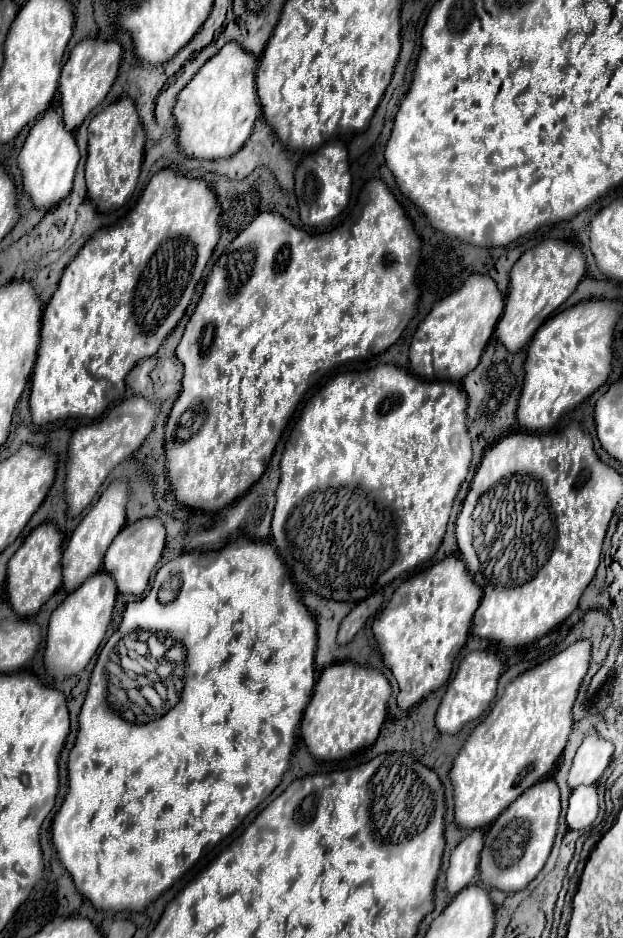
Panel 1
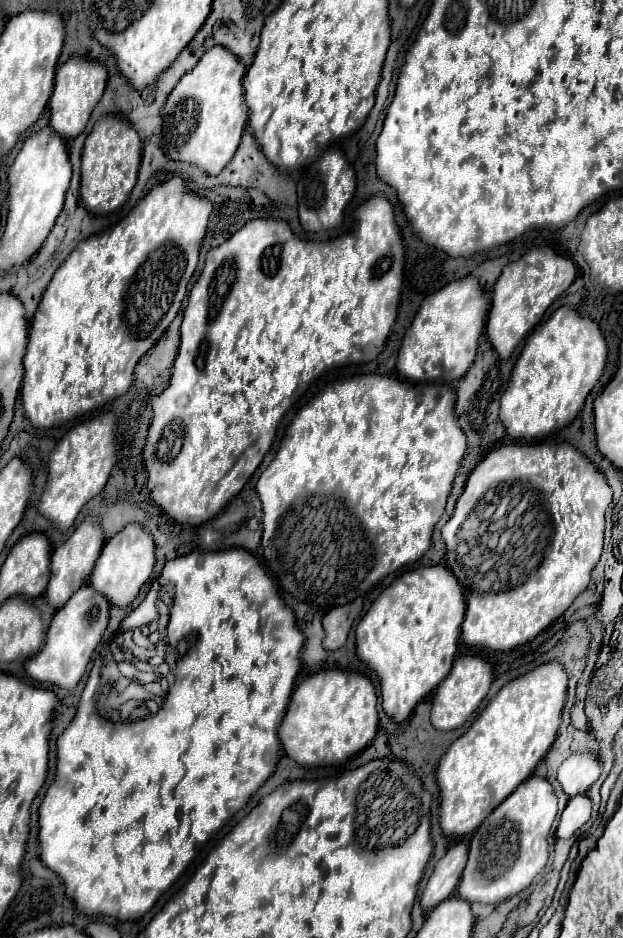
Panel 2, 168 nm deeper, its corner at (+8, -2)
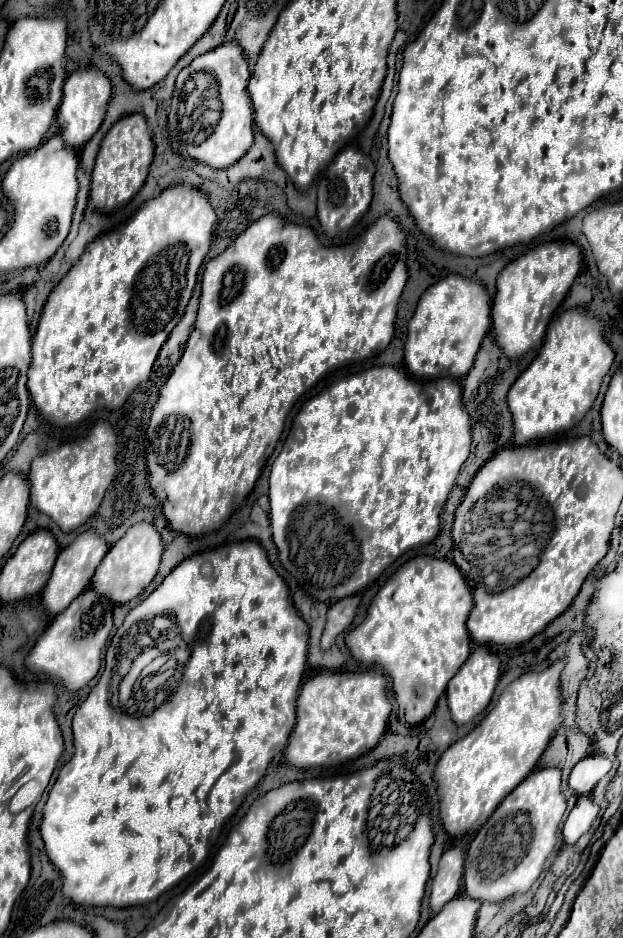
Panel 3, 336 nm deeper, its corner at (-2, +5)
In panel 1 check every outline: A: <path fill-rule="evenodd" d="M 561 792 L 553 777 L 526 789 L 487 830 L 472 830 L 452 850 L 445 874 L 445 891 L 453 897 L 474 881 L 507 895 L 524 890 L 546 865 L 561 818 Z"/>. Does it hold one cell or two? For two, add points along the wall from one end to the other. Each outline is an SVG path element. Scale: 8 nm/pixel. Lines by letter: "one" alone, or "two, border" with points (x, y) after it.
A: two, border (484, 831), (483, 844), (479, 852), (477, 879)

